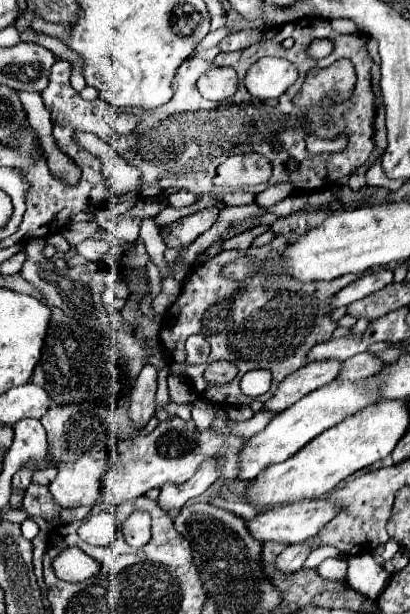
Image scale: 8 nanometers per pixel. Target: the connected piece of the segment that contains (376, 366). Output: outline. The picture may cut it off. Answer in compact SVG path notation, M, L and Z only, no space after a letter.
M365 351L365 353L359 353L359 355L345 361L343 373L339 377L347 379L347 381L357 381L361 377L369 377L369 375L379 373L379 369L383 369L383 365L385 365L385 361L381 361L375 353Z

